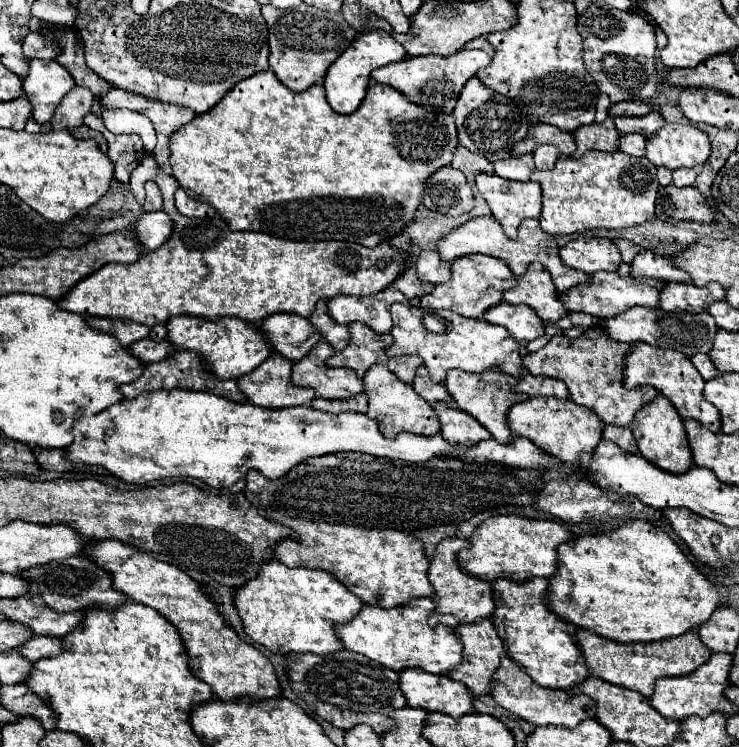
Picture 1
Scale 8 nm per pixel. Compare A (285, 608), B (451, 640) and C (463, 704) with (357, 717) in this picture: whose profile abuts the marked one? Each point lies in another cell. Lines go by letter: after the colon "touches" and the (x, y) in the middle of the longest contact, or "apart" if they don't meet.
A: touches (314, 652)
B: touches (371, 659)
C: touches (401, 689)

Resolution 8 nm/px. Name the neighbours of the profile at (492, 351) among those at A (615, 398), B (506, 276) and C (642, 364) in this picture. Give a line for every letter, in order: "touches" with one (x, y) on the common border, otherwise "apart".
A: touches (523, 365)
B: touches (444, 308)
C: apart

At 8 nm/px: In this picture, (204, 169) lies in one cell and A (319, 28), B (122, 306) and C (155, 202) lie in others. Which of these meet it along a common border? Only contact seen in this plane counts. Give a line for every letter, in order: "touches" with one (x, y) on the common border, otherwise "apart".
A: touches (287, 86)
B: touches (297, 239)
C: apart

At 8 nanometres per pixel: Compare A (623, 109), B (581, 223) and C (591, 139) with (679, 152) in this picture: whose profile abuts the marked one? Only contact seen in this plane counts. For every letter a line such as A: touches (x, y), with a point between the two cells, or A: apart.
A: apart
B: touches (650, 162)
C: apart

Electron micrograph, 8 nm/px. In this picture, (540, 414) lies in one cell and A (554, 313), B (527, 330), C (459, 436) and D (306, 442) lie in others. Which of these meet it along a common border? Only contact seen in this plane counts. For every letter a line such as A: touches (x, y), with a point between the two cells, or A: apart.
A: apart
B: apart
C: apart
D: touches (539, 447)

